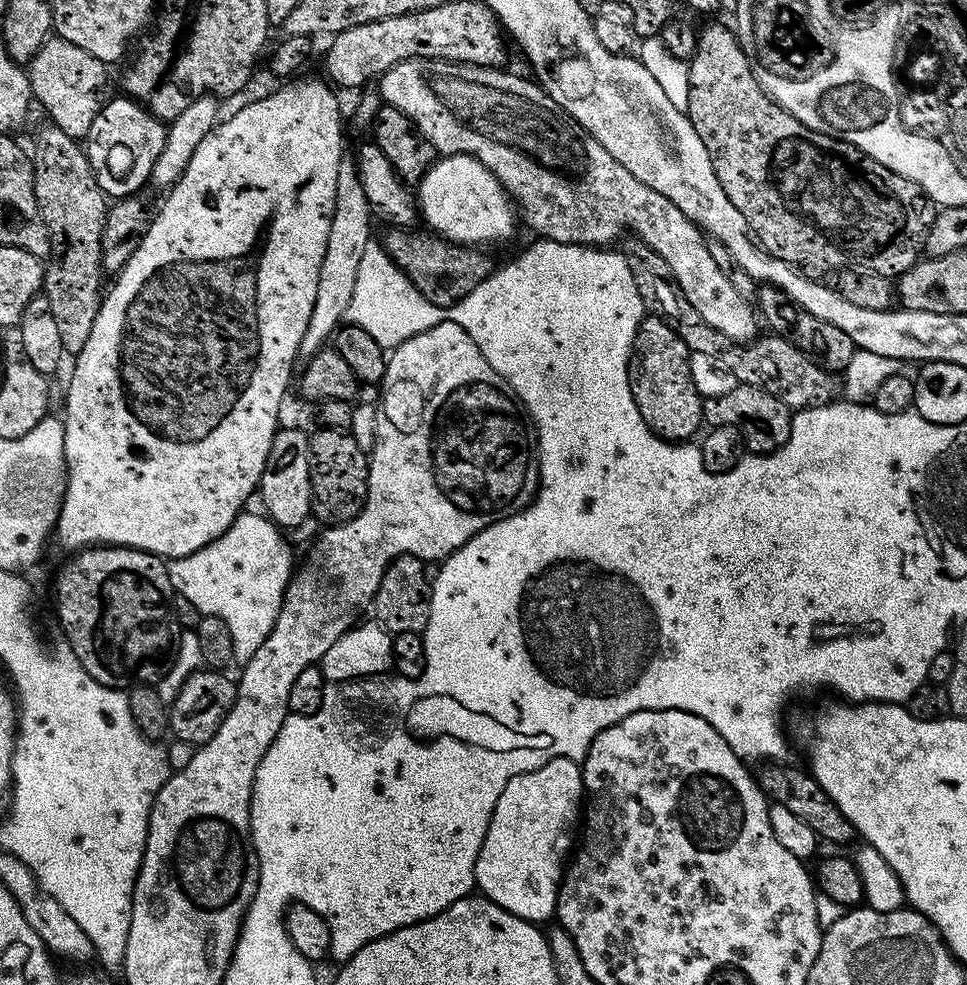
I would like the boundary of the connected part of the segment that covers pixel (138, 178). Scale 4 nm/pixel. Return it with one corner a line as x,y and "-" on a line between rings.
123,94
117,96
117,100
109,99
94,118
86,137
86,151
105,197
128,198
149,183
155,159
162,152
166,128
144,105

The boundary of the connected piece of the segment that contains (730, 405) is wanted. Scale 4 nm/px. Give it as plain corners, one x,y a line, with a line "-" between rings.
737,382
734,390
727,391
721,397
710,397
704,400
705,425
734,426
744,435
744,447
752,454
767,454
781,448
790,438
793,413
774,394
758,386

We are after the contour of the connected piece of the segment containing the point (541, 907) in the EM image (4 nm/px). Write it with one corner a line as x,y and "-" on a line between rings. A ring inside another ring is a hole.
564,756
546,762
532,772
510,778
498,798
488,823
488,832
476,859
475,887
487,899
493,900
500,908
529,922
541,922
556,910
556,898
562,883
562,865
565,863
564,851
568,848
568,835
572,832
572,819
576,816
576,803
581,803
584,778
577,761

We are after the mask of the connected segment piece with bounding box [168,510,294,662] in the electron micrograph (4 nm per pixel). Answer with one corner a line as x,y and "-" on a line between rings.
244,510
217,540
211,540
188,556
175,557
168,564
173,593
186,597
201,614
226,622
226,630
230,630
232,639
233,657
240,662
247,662
256,653
258,646
266,642
270,630
276,624
280,606
284,603
284,589
288,587
294,572
292,556
280,535
281,529
269,517
255,517

